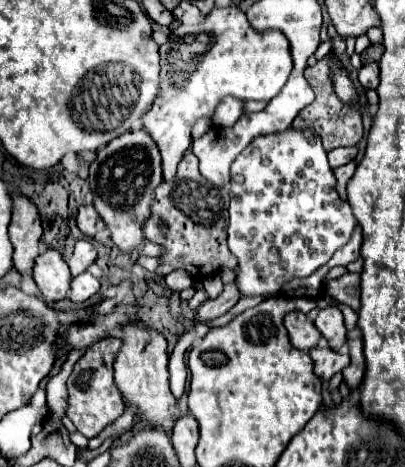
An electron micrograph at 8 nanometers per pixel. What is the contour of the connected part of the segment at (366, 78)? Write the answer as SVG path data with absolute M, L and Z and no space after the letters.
M365 64L359 70L359 82L363 84L363 88L377 88L379 84L379 64Z

